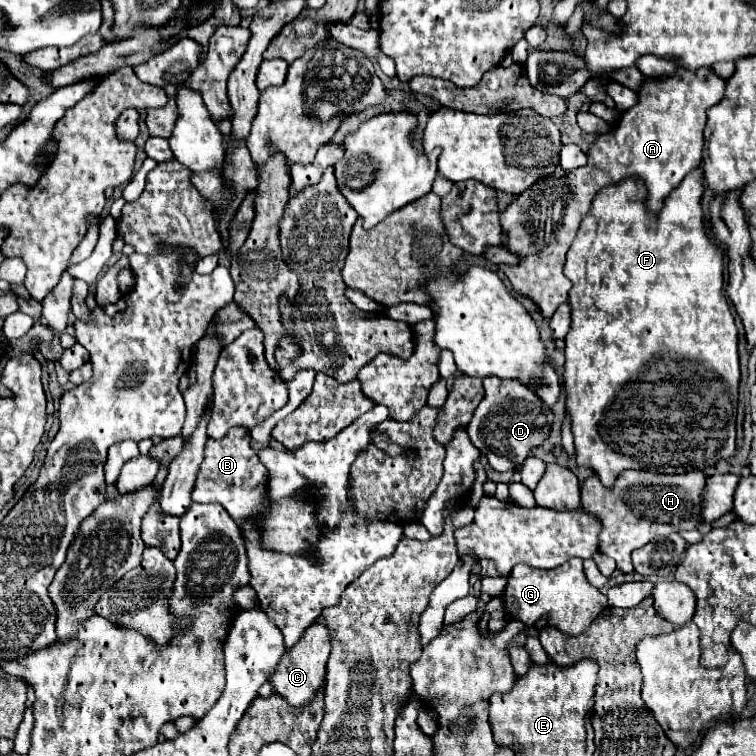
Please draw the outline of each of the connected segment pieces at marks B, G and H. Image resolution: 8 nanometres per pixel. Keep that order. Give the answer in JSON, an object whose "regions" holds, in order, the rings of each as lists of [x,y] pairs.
{"regions":[[[[232,428],[220,440],[208,438],[204,460],[192,488],[192,500],[222,504],[236,524],[258,520],[262,524],[262,544],[268,550],[280,550],[288,554],[304,552],[306,548],[316,544],[318,534],[322,532],[314,516],[318,510],[316,502],[312,502],[310,498],[306,502],[300,502],[298,496],[292,496],[280,500],[278,506],[272,506],[266,496],[266,480],[266,468],[258,460],[256,450],[250,446],[250,432]]],[[[570,558],[568,562],[552,570],[540,570],[528,564],[516,564],[504,588],[502,600],[504,600],[504,610],[508,612],[510,618],[520,620],[526,626],[534,626],[538,618],[548,616],[550,626],[556,626],[560,632],[570,636],[582,634],[608,606],[606,596],[598,588],[588,584],[582,570],[582,558]]],[[[624,470],[616,482],[606,488],[598,474],[592,474],[586,478],[582,484],[582,508],[588,514],[594,514],[600,524],[602,532],[598,536],[598,550],[610,558],[616,560],[618,568],[622,572],[634,572],[632,566],[632,550],[642,548],[656,536],[668,536],[672,532],[682,532],[682,530],[696,530],[700,526],[700,510],[702,510],[702,488],[704,488],[706,476],[702,472],[686,472],[686,474],[656,474],[648,470]]]]}

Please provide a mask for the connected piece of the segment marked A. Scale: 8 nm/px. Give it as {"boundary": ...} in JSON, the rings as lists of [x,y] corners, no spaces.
{"boundary":[[[676,64],[676,70],[672,74],[662,74],[662,76],[646,76],[642,80],[642,86],[638,90],[638,100],[632,108],[620,114],[616,124],[612,124],[612,130],[606,134],[600,134],[596,142],[588,150],[588,164],[582,168],[576,168],[572,172],[564,172],[562,168],[556,168],[556,172],[548,178],[542,178],[520,194],[516,202],[512,202],[506,212],[500,214],[500,222],[504,226],[504,232],[508,234],[508,250],[512,254],[520,256],[518,266],[500,266],[502,272],[508,276],[514,292],[532,298],[542,314],[550,318],[558,304],[568,302],[568,292],[570,292],[570,282],[564,276],[562,268],[566,262],[566,252],[576,236],[576,230],[582,222],[582,218],[590,210],[590,202],[594,194],[608,184],[620,182],[622,178],[628,176],[640,176],[644,184],[648,186],[648,208],[652,212],[658,212],[662,208],[664,198],[682,182],[682,178],[698,168],[702,164],[702,148],[704,148],[704,126],[706,126],[706,110],[714,104],[718,104],[724,98],[724,88],[726,80],[718,76],[712,68],[698,68],[698,70],[688,70]]]}

